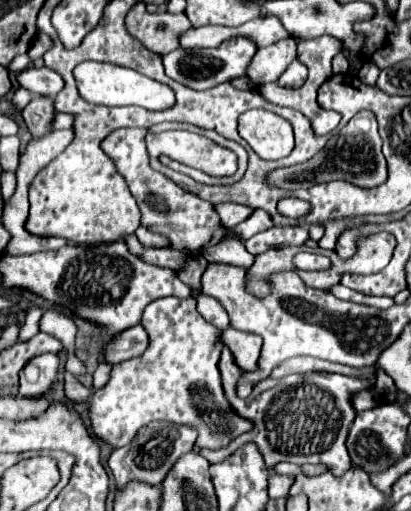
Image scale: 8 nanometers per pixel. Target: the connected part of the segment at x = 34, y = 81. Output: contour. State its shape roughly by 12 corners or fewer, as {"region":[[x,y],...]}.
{"region":[[42,66],[26,68],[16,76],[32,94],[54,98],[64,80]]}

